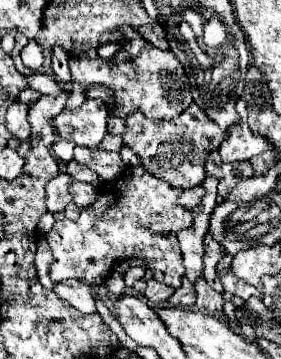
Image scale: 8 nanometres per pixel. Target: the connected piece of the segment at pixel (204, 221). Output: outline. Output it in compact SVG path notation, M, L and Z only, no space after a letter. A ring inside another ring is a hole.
M206 175L206 179L200 183L206 189L206 201L202 201L198 207L192 209L194 225L190 229L184 229L178 233L178 243L182 249L182 259L186 267L186 277L194 283L202 275L202 255L204 255L204 235L208 233L208 219L216 205L216 179L212 175Z

